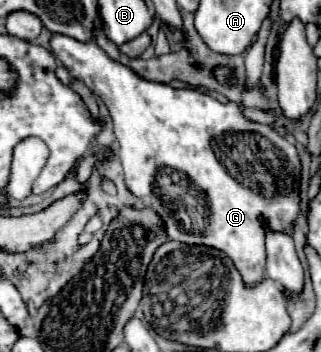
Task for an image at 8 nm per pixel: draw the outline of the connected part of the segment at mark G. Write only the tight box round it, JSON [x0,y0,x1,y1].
[51,35,301,287]

